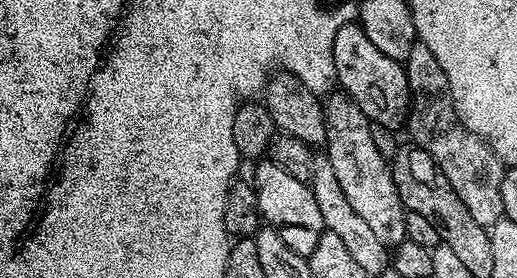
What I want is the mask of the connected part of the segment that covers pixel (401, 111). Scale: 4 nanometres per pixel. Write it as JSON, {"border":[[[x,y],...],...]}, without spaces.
{"border":[[[359,23],[344,24],[334,34],[335,83],[366,114],[372,124],[381,124],[393,130],[399,129],[408,119],[410,97],[408,76],[404,65],[394,58],[386,58],[370,38],[361,30]]]}

